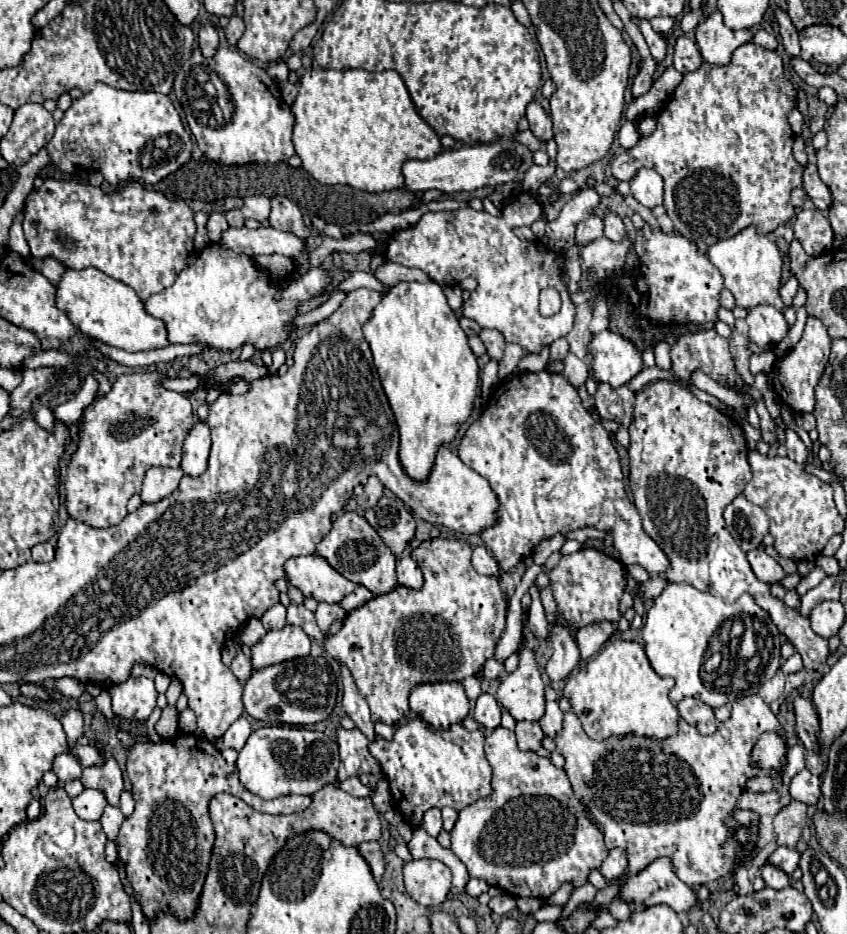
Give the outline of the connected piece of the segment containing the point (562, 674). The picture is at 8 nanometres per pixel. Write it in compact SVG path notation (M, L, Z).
M556 623L550 641L552 641L554 653L548 661L545 671L551 680L563 680L574 671L574 667L580 661L578 645L574 641L574 631L570 631L566 627L560 627Z

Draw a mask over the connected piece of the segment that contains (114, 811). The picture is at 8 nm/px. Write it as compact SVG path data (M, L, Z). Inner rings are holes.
M108 805L108 807L104 808L104 813L100 817L100 823L102 823L102 829L104 829L104 833L106 833L108 839L116 841L116 833L118 833L122 821L124 821L124 815L120 813L118 807Z

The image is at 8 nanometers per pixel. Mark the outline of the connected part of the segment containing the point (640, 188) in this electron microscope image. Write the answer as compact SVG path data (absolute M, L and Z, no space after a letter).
M640 168L630 179L630 191L638 203L654 209L664 201L664 179L654 169Z

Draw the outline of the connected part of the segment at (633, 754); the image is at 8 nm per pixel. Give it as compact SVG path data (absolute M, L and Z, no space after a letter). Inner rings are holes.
M748 695L730 703L730 719L722 721L712 735L700 735L692 725L680 719L680 731L676 737L650 739L638 735L612 735L604 741L590 739L576 713L564 713L564 727L556 733L556 751L566 759L564 771L570 779L576 799L586 807L590 819L602 831L606 849L620 847L628 855L628 873L636 875L648 867L658 857L668 857L672 861L674 873L690 887L708 885L716 881L734 867L742 853L742 845L730 835L732 827L724 825L726 817L732 817L740 793L750 777L776 775L776 771L766 771L752 765L752 749L762 733L778 733L784 737L784 729L770 705L760 695Z

